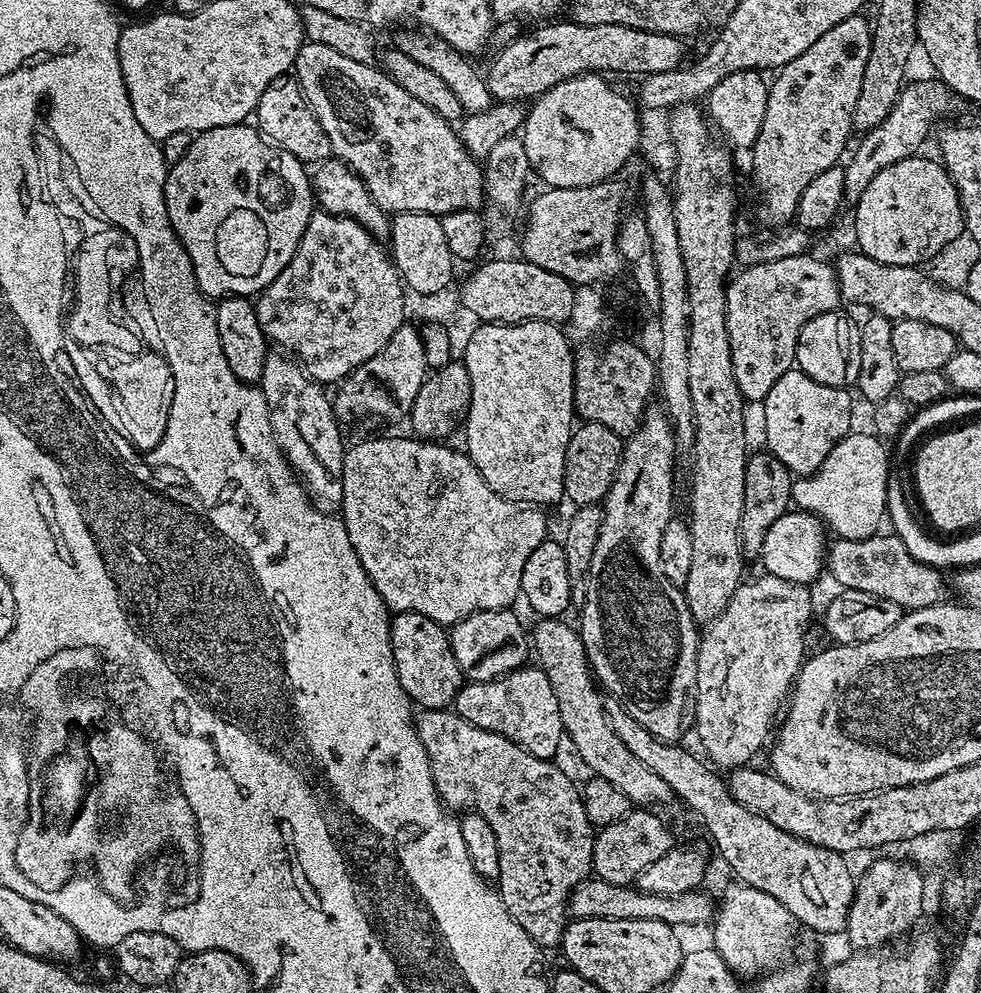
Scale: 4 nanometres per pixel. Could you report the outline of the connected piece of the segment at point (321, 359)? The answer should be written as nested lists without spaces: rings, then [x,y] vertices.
[[[316,210],[302,234],[302,242],[298,242],[298,250],[294,250],[294,258],[286,262],[282,274],[255,297],[254,303],[264,337],[275,347],[277,344],[280,347],[277,349],[295,357],[317,384],[329,386],[345,380],[362,362],[370,362],[370,358],[390,342],[394,330],[406,320],[404,296],[406,285],[400,279],[389,249],[381,241],[375,240],[349,216]]]

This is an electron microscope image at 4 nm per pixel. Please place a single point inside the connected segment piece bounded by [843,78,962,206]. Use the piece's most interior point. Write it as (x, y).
(921, 105)

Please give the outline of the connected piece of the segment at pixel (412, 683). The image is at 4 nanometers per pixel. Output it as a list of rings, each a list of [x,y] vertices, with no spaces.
[[[417,612],[395,613],[390,623],[394,666],[398,682],[402,682],[402,690],[406,690],[408,699],[424,710],[448,708],[462,687],[460,667],[458,662],[454,662],[449,633],[438,622],[426,618],[426,614]]]

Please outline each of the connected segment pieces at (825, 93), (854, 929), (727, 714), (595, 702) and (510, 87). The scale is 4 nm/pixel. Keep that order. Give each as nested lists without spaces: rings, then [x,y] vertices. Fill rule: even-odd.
[[[851,16],[838,22],[834,30],[826,30],[810,50],[802,50],[798,58],[775,73],[776,81],[771,81],[766,118],[762,118],[762,130],[758,130],[758,138],[750,149],[752,180],[760,191],[756,216],[769,224],[769,229],[779,229],[795,217],[802,190],[822,170],[837,167],[849,147],[848,135],[854,132],[852,115],[873,36],[873,25],[862,17]]]
[[[907,859],[876,860],[864,873],[859,873],[854,898],[848,915],[846,937],[856,950],[880,950],[891,940],[904,936],[924,916],[922,888],[926,876]]]
[[[760,574],[757,580],[745,579],[730,598],[726,610],[703,629],[698,650],[694,736],[704,747],[703,755],[717,769],[731,770],[751,765],[756,751],[764,743],[769,743],[770,733],[789,699],[800,665],[806,659],[804,635],[812,616],[812,596],[808,591],[809,585],[767,574]]]
[[[540,618],[530,628],[530,648],[534,653],[535,663],[550,678],[550,686],[554,686],[554,698],[558,698],[558,714],[562,714],[562,726],[565,737],[576,747],[578,755],[584,759],[589,773],[606,778],[613,786],[618,786],[622,794],[626,794],[629,805],[656,806],[652,804],[673,803],[674,797],[670,786],[650,770],[619,740],[618,734],[604,713],[604,696],[594,683],[594,673],[584,653],[584,643],[579,631],[568,624],[560,624],[556,618]]]
[[[544,22],[533,32],[525,31],[499,49],[486,71],[493,101],[527,101],[548,92],[554,86],[587,72],[636,72],[640,76],[662,74],[685,63],[685,41],[678,36],[663,36],[657,32],[638,30],[630,26],[586,26]]]

